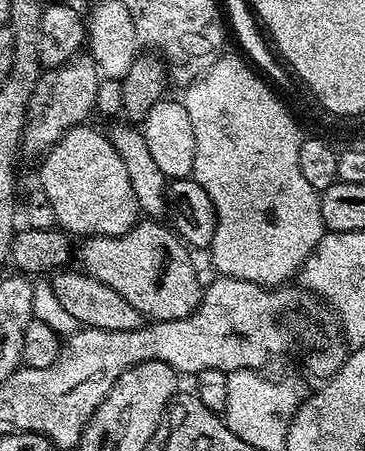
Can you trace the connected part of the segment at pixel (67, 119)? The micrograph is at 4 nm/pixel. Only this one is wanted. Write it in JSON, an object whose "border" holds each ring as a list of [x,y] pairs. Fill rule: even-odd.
{"border":[[[81,54],[69,61],[67,64],[61,64],[58,68],[51,68],[42,71],[41,77],[38,79],[38,84],[35,86],[34,93],[31,94],[29,108],[25,116],[25,129],[23,135],[24,151],[41,152],[40,154],[48,153],[49,149],[53,148],[60,142],[62,136],[73,128],[84,125],[85,120],[95,112],[95,94],[99,90],[102,77],[99,75],[97,67],[88,55]]]}

